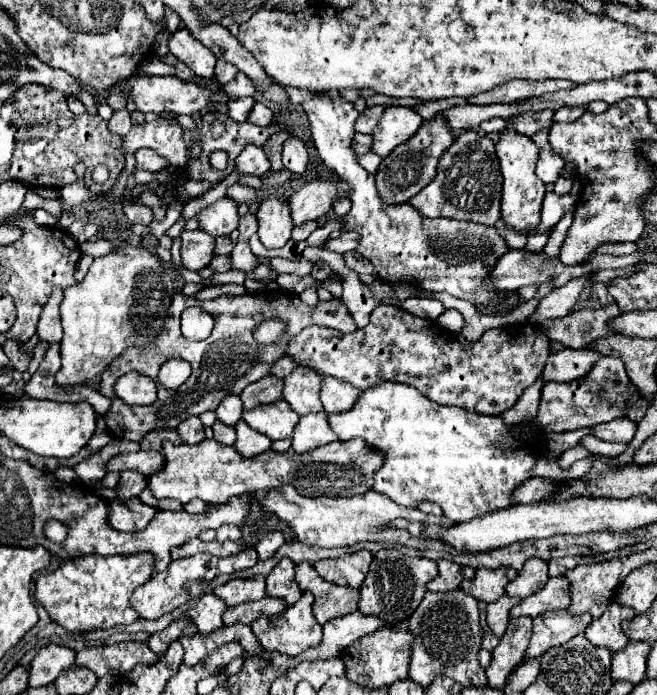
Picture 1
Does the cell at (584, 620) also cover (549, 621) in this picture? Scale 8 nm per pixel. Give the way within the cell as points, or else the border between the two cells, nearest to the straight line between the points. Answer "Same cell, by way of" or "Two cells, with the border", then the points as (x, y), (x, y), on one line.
Same cell, by way of (566, 623)

